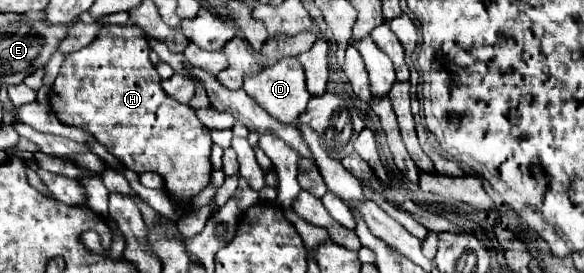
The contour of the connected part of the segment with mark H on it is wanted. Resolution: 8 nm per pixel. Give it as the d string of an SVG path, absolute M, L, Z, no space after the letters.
M104 25L100 35L80 51L68 53L60 75L50 91L50 105L56 117L66 125L80 125L96 137L126 169L134 173L152 171L162 175L168 197L180 205L180 195L200 193L210 179L210 131L198 121L192 107L168 97L160 85L160 75L148 57L148 43L140 27L134 25Z

